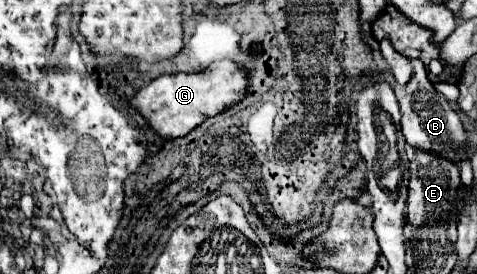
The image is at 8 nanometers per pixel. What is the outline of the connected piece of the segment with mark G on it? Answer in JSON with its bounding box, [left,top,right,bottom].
[131,60,247,140]

